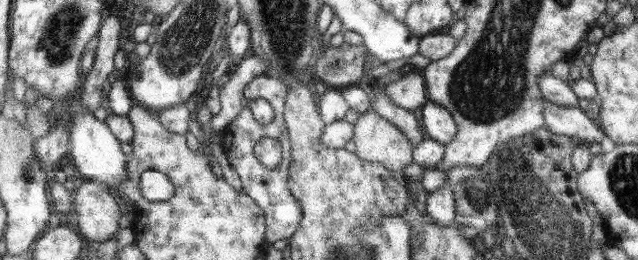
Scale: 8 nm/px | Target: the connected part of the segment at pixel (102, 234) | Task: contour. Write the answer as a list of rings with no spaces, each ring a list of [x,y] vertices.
[[[80,179],[73,192],[78,233],[87,242],[106,242],[120,228],[120,208],[110,190],[104,184]]]

